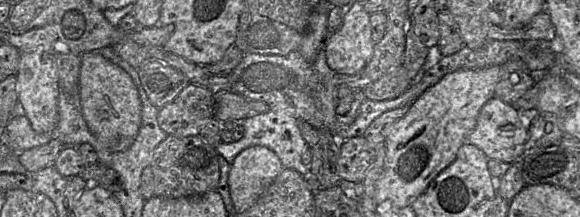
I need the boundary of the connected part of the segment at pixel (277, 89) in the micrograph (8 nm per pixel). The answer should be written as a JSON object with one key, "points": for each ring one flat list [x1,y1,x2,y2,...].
{"points":[[300,51,287,55,245,53,241,62,230,73,231,91,241,94,249,100,261,101,268,106,268,112,247,117,244,121,243,138,233,143,221,142,216,150,230,164,237,155,252,146,265,146,273,150,284,168,291,168,302,175,310,173,310,164,304,164,302,154,307,145,300,131,300,123,308,122,314,128,327,128,343,142,347,139,366,135,367,132,384,116,402,108,411,99,402,96,395,100,368,101,364,113,357,123,340,125,337,120,336,73,337,67,330,67,331,54,324,59,307,60]]}

